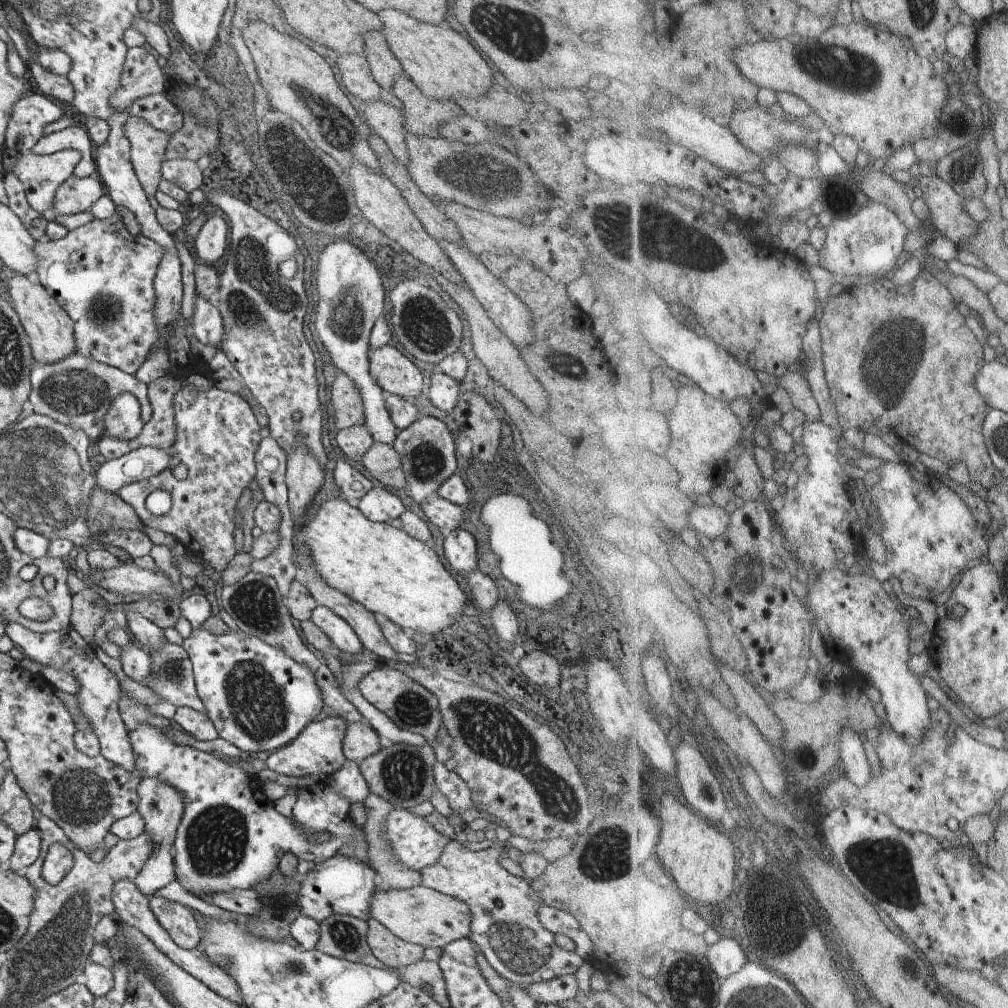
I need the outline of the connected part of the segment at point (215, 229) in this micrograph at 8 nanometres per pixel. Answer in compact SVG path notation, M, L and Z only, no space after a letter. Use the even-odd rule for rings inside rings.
M220 216L209 218L194 240L194 251L207 265L216 265L228 247L228 224Z

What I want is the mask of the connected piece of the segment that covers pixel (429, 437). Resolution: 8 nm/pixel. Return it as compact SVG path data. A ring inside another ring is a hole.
M420 415L414 424L398 432L392 446L402 462L406 493L419 506L438 496L438 488L456 473L456 442L448 426L438 418Z

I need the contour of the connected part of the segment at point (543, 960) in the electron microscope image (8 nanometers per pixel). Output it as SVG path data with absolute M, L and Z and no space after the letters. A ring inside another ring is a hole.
M450 840L440 862L420 871L422 885L458 898L470 908L469 940L475 942L490 966L508 982L529 989L529 985L576 973L584 958L575 951L557 948L555 936L544 930L538 920L538 910L544 905L542 898L524 877L512 876L500 866L503 851L504 845L500 842L477 846Z

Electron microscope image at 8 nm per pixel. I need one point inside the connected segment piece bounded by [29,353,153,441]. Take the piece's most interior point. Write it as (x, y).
(76, 391)

